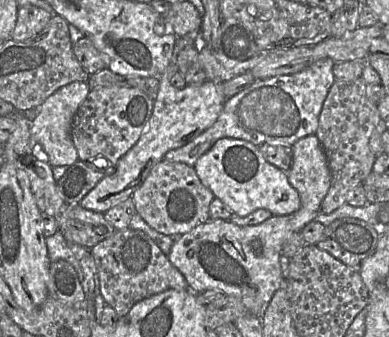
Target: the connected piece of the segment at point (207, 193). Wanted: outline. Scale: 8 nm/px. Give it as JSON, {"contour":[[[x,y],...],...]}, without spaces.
{"contour":[[[163,159],[150,170],[131,197],[137,213],[152,229],[164,235],[179,237],[210,220],[209,206],[215,196],[210,189],[202,184],[194,167]]]}

